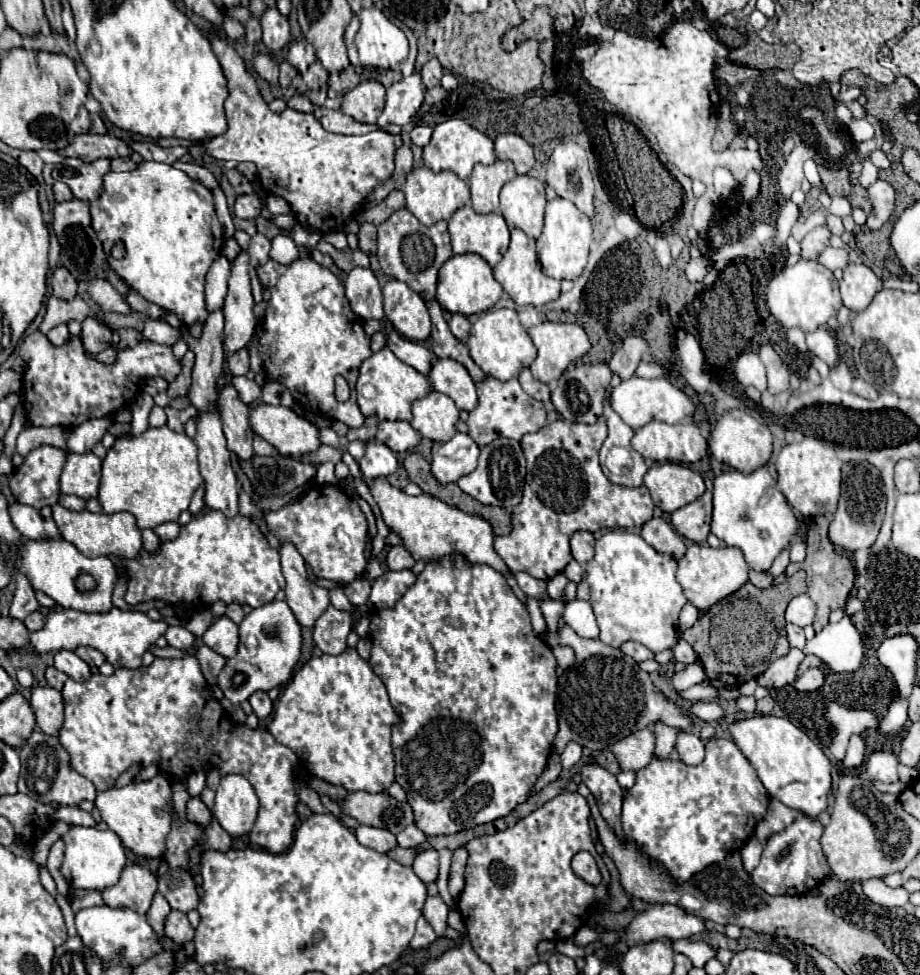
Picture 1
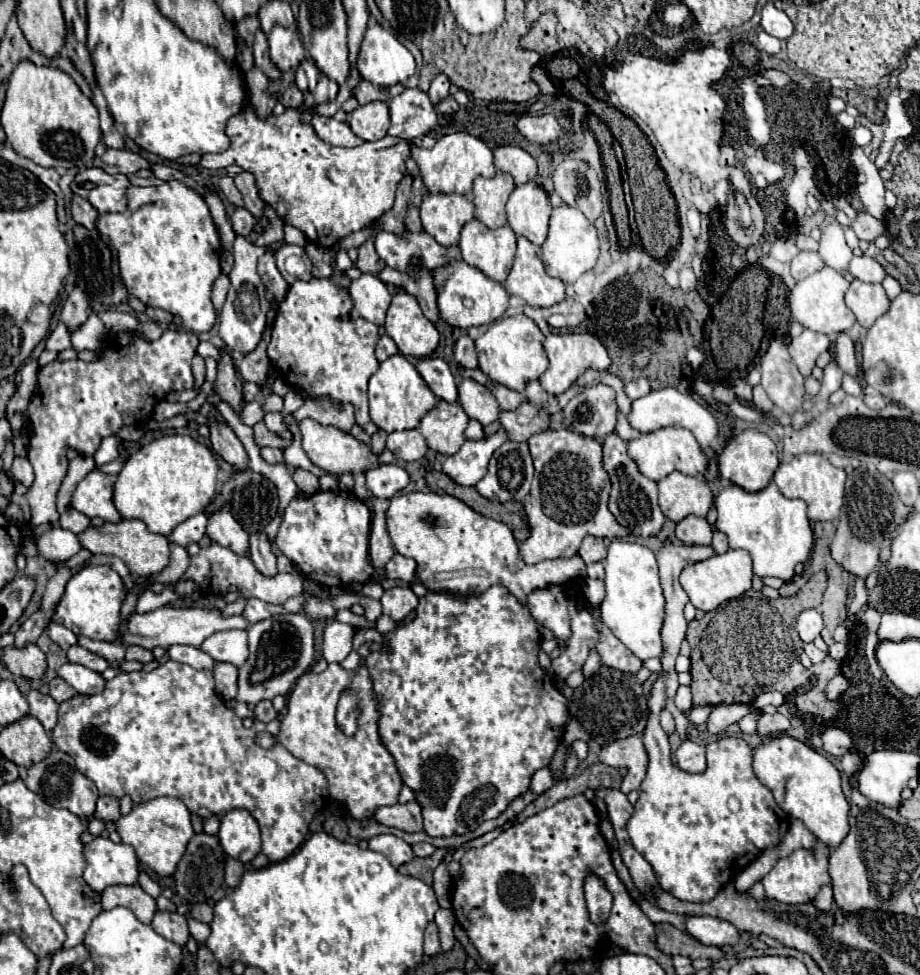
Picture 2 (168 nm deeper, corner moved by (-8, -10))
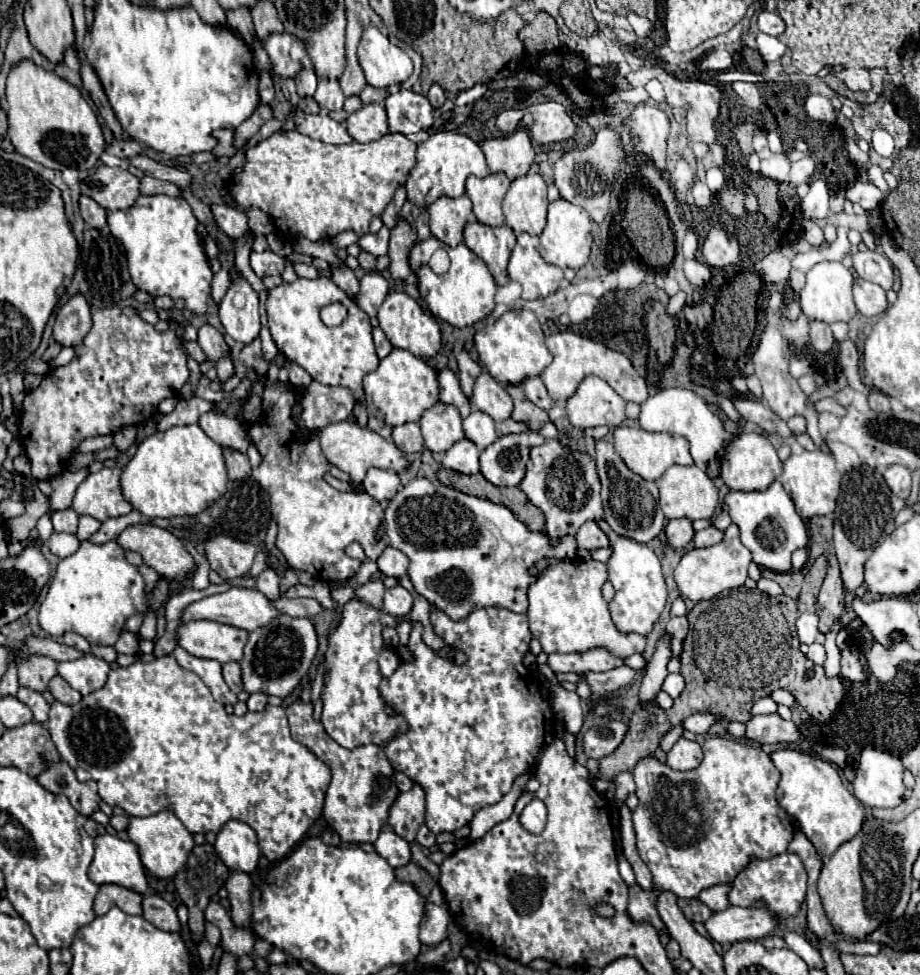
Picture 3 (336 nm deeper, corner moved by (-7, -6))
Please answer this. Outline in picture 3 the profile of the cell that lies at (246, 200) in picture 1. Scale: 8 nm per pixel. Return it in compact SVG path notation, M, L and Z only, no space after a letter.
M213 205L211 207L213 215L215 215L215 223L219 225L219 229L229 235L229 237L239 237L243 233L247 233L247 215L239 209L233 209L229 205Z

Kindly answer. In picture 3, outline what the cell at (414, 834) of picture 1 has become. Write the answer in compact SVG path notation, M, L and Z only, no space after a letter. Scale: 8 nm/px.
M421 825L419 831L417 831L417 843L425 849L429 849L433 843L435 843L435 835L427 829L427 825Z

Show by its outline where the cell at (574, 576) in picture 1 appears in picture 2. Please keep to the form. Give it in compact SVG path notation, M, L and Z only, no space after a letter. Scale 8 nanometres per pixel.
M434 491L396 495L390 499L386 519L394 549L416 561L416 579L428 591L448 591L460 597L470 597L482 595L492 585L502 585L510 595L526 605L528 593L538 587L542 589L552 583L558 585L586 577L586 565L580 555L526 565L520 557L520 543L514 539L506 523L476 513L452 495L438 495Z

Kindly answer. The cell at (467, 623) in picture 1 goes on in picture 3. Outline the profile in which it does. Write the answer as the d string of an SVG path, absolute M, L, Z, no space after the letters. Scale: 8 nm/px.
M431 607L431 617L429 617L429 619L431 619L431 623L433 623L435 633L437 633L439 637L443 637L445 645L455 647L455 649L459 649L459 651L465 651L467 663L465 663L465 665L457 665L453 659L447 659L447 657L437 655L437 653L435 653L431 647L427 647L427 645L423 643L423 639L421 639L423 625L421 625L421 623L413 623L413 631L411 631L409 645L407 645L407 649L411 651L413 659L411 659L411 661L403 661L403 663L395 669L395 673L393 673L391 677L383 679L381 685L379 685L379 693L381 693L383 701L385 701L387 705L391 705L391 709L395 711L395 715L401 715L401 717L407 721L407 725L409 725L409 729L407 729L405 733L397 733L391 741L387 741L387 743L383 745L383 751L385 751L385 755L387 755L387 759L391 761L391 765L393 765L395 771L405 773L413 783L417 783L417 785L423 787L425 797L427 797L425 825L437 835L437 833L443 833L443 831L451 831L451 833L453 833L453 831L457 831L457 829L469 825L471 819L475 817L475 813L477 813L479 809L483 809L483 807L487 807L487 805L495 805L495 803L511 789L513 781L515 781L519 775L523 775L525 771L529 771L531 765L537 765L537 763L539 763L539 757L543 755L543 751L547 749L547 745L555 739L555 715L553 715L553 709L551 709L549 699L545 697L545 689L543 689L543 685L541 685L539 675L523 665L523 657L529 653L529 643L531 643L531 639L533 639L533 637L531 637L531 631L529 631L529 625L527 625L527 615L525 615L525 613L511 613L509 609L485 607L485 609L475 609L475 611L471 611L471 613L469 613L465 619L461 619L461 621L453 621L453 619L447 617L441 609Z

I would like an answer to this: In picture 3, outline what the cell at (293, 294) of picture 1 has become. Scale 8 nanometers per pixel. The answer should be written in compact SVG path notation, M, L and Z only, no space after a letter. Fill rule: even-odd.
M297 279L293 283L283 283L269 291L267 297L267 317L269 331L277 349L285 355L287 361L303 367L315 381L323 385L347 385L355 393L357 403L365 403L363 377L377 369L379 357L373 345L373 327L367 313L359 309L353 297L339 289L331 279ZM329 303L343 303L349 311L347 319L339 327L323 325L319 311Z

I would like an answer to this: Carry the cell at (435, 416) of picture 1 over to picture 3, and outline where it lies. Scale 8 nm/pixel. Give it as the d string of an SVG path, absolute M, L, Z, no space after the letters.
M435 403L431 409L427 409L419 421L423 439L427 441L429 451L447 451L451 445L461 441L463 429L461 429L461 413L455 409L455 405L447 403Z

